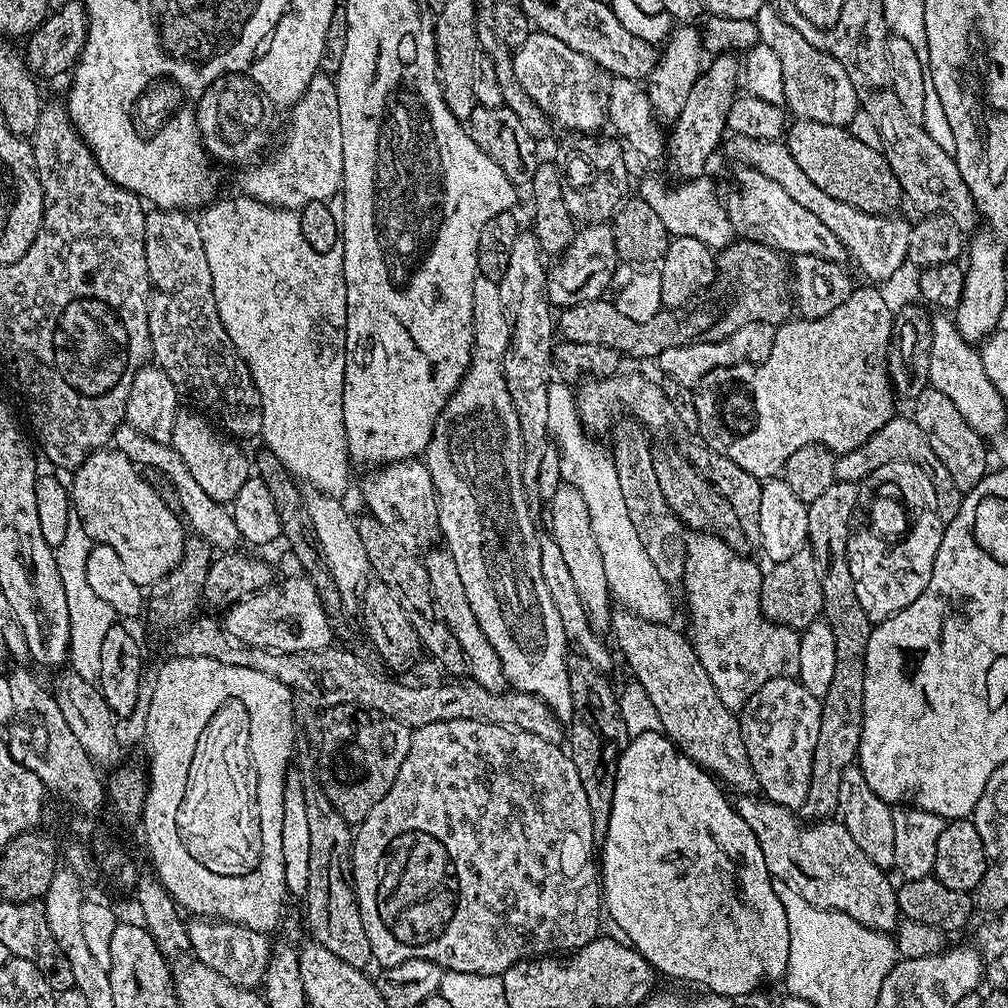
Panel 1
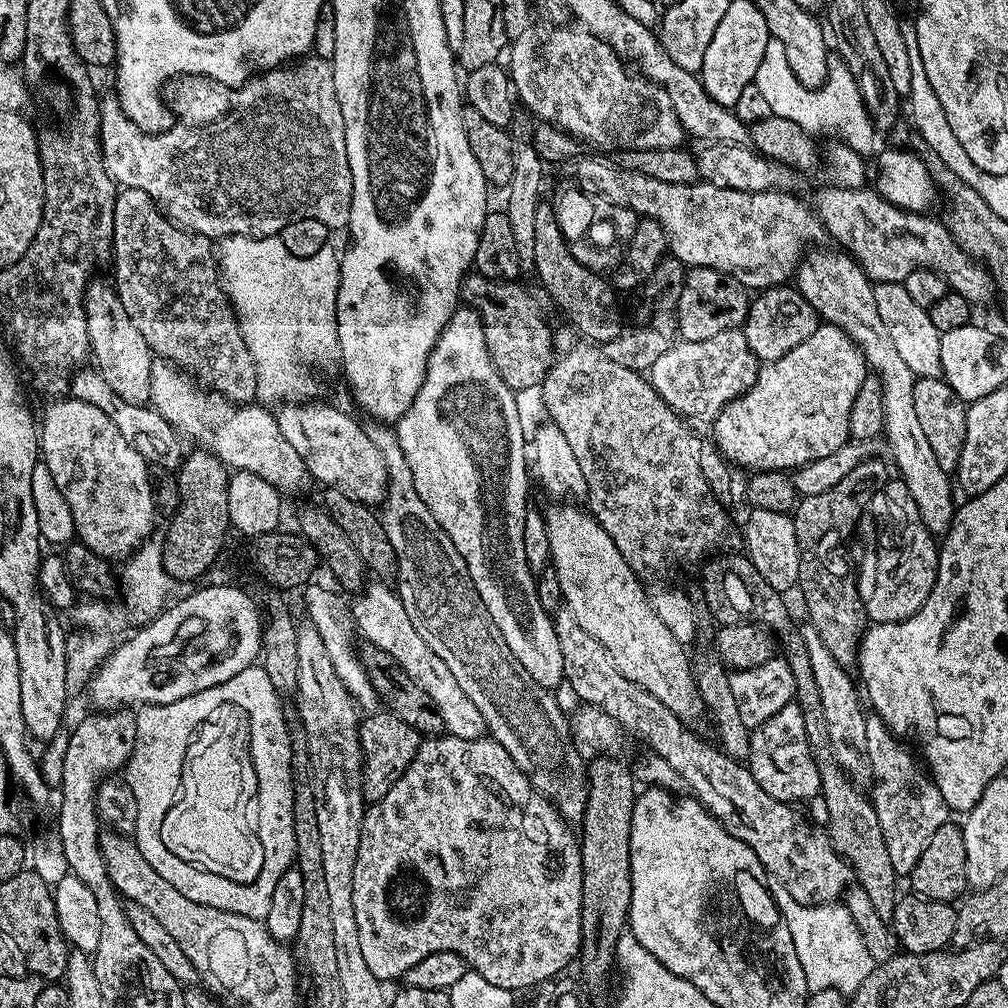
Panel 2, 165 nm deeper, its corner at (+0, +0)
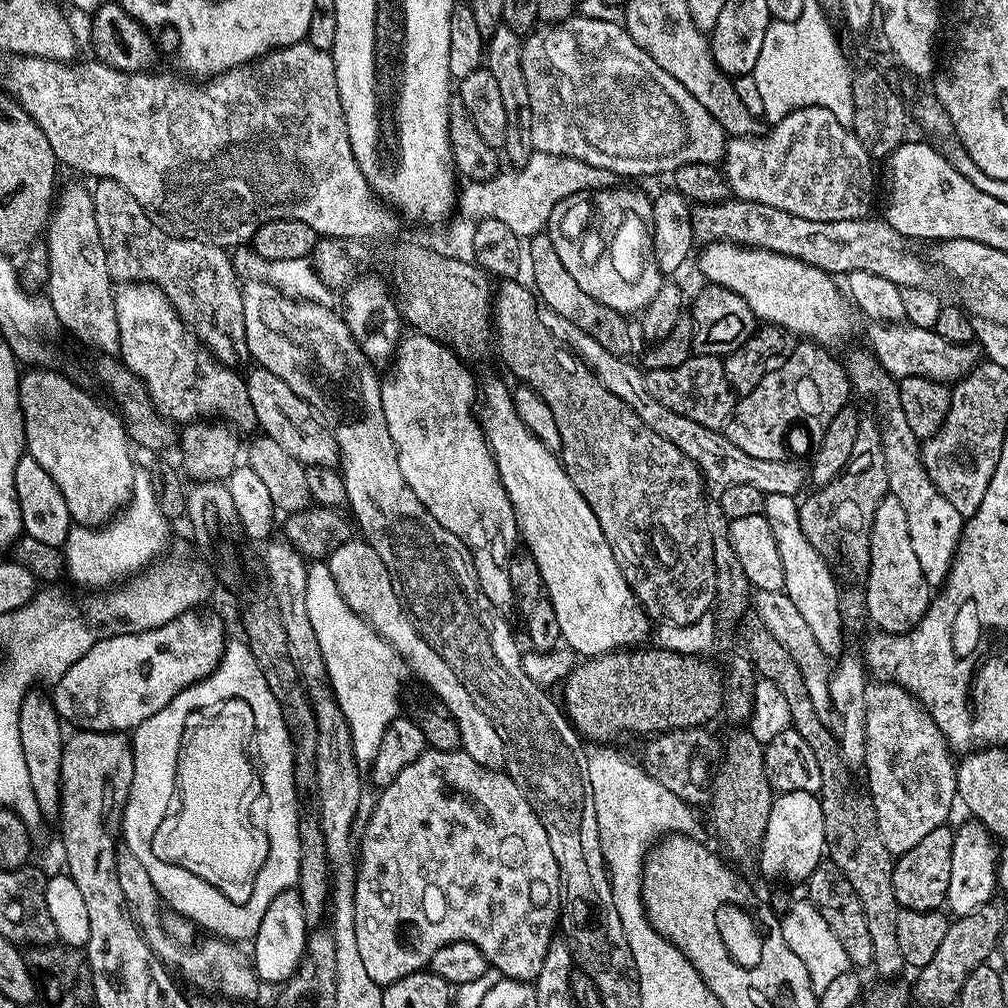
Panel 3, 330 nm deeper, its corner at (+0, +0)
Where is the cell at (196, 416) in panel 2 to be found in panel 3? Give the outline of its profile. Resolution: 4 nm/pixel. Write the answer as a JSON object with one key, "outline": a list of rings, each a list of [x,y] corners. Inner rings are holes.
{"outline":[[[120,282],[115,285],[112,305],[118,324],[119,355],[124,365],[147,386],[148,393],[152,395],[152,400],[162,415],[173,422],[191,422],[205,416],[216,416],[218,412],[226,414],[247,407],[245,379],[232,372],[234,370],[227,365],[221,364],[192,333],[192,329],[181,322],[180,315],[174,310],[163,290],[147,282]]]}

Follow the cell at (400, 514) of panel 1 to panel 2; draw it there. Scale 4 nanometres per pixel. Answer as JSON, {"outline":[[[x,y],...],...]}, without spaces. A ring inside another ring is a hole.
{"outline":[[[288,402],[277,409],[278,424],[282,434],[286,437],[286,442],[290,442],[290,446],[294,446],[294,450],[298,450],[298,455],[302,457],[302,462],[306,462],[306,470],[313,481],[321,480],[321,485],[342,490],[342,494],[346,494],[360,504],[383,505],[384,498],[388,494],[388,467],[378,446],[374,446],[374,442],[370,442],[367,427],[348,413],[320,403]]]}

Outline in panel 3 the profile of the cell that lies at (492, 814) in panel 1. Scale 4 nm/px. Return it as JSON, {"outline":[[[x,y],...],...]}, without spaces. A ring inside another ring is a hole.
{"outline":[[[425,750],[390,786],[386,786],[375,797],[375,808],[368,823],[363,825],[364,837],[359,837],[358,871],[356,873],[356,941],[358,955],[362,958],[362,970],[381,986],[398,982],[411,972],[421,971],[431,965],[434,954],[450,942],[474,942],[478,950],[488,959],[491,967],[497,968],[501,977],[510,980],[535,981],[542,970],[542,958],[550,943],[552,932],[552,907],[562,900],[562,875],[560,863],[555,860],[546,838],[542,822],[532,812],[522,790],[506,774],[489,770],[474,762],[470,754],[458,752],[434,752]]]}

